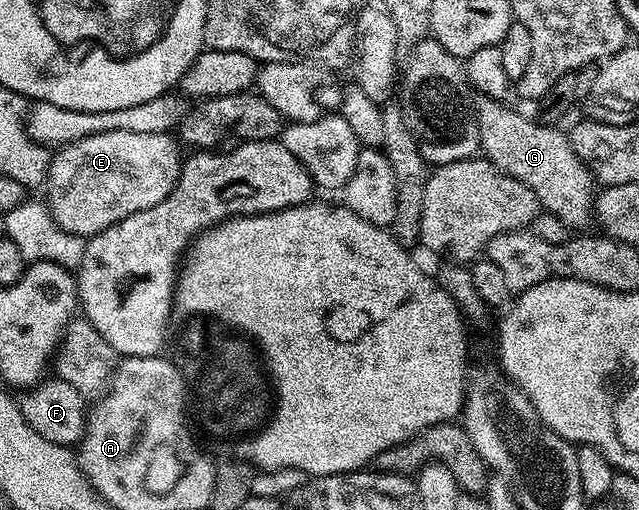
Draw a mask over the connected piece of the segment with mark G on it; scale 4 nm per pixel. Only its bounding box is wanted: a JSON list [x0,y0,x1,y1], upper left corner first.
[473,95,597,230]

